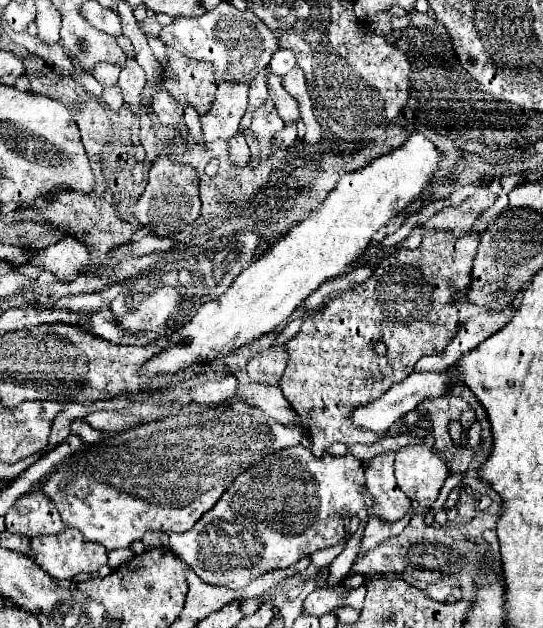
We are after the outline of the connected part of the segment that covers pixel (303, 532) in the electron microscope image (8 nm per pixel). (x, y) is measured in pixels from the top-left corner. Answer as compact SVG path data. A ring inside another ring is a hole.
M302 445L280 449L240 473L240 477L236 477L236 481L224 491L224 497L216 501L214 509L204 513L204 517L200 517L200 521L196 521L188 533L172 533L170 549L176 551L204 583L240 589L266 571L286 569L318 549L338 545L346 537L342 513L364 509L366 489L364 465L350 453L344 457L314 457Z

